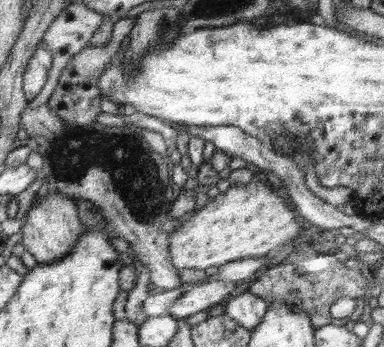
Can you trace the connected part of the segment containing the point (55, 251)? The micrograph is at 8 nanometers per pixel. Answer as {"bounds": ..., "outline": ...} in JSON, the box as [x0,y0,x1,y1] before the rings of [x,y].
{"bounds":[21,189,85,264],"outline":[[[53,189],[42,199],[35,197],[23,219],[25,222],[21,226],[21,244],[27,252],[34,255],[39,264],[49,264],[69,256],[85,228],[79,219],[74,199]]]}

